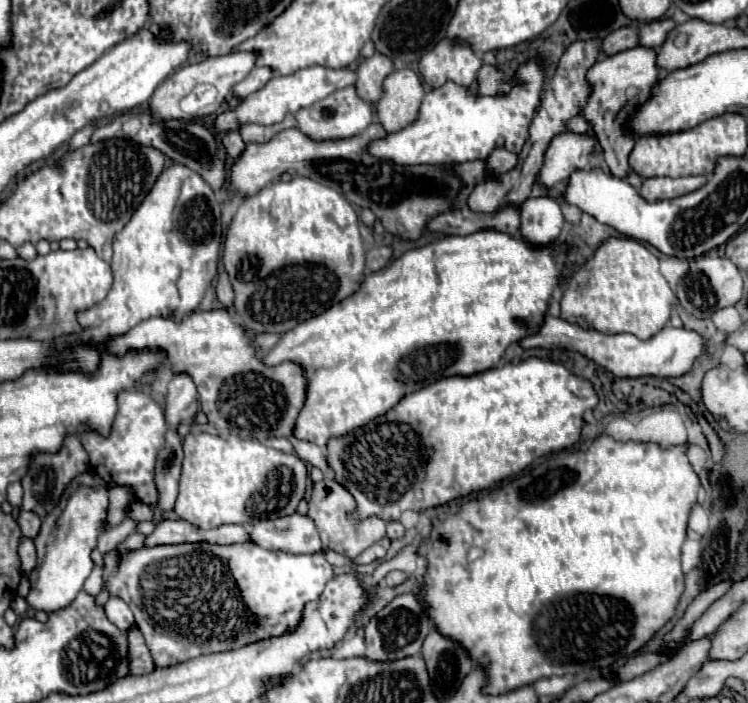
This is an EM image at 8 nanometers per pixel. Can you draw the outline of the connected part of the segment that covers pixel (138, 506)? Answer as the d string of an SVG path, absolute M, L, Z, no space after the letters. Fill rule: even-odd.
M135 501L127 507L127 515L131 515L137 523L143 523L143 521L153 521L155 513L153 513L153 507L147 505L147 503L141 503L141 501Z

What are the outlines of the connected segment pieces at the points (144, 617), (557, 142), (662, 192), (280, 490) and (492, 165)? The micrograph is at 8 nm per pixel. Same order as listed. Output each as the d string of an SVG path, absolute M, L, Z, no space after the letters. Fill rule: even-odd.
M183 543L183 545L157 545L157 547L141 547L135 551L127 551L119 557L119 551L113 549L109 553L105 553L105 567L103 567L103 589L109 591L109 595L123 599L129 609L135 615L135 623L139 627L139 631L145 637L145 643L149 647L149 651L153 653L153 661L155 667L169 667L169 665L177 665L183 661L189 661L191 657L203 655L203 653L219 653L221 649L233 649L233 647L243 647L247 643L259 641L259 639L267 639L267 637L277 637L283 635L291 629L297 627L297 623L301 621L301 611L305 607L307 601L317 599L327 581L333 577L333 567L327 563L327 559L323 557L323 553L315 553L315 555L289 555L289 553L275 553L275 551L267 551L261 549L257 543L233 543L233 545L209 545L203 543L203 555L191 555L195 551L195 545L191 543Z
M565 131L557 135L545 153L545 163L541 169L541 181L545 187L553 187L559 181L567 181L577 169L583 169L595 151L595 137Z
M651 177L643 179L639 195L653 203L653 201L663 201L663 199L675 199L685 193L691 193L699 189L707 179L705 177Z
M193 425L183 441L183 473L175 513L201 527L219 525L255 525L273 517L285 517L297 511L307 489L305 463L295 453L281 453L259 441L237 435L223 437L215 425Z
M505 147L495 149L489 157L487 157L487 175L501 175L507 173L509 169L513 169L517 165L517 155L507 151Z

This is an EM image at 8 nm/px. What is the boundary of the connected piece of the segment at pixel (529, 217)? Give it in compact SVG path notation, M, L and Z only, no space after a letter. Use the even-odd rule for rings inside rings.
M529 197L521 205L521 235L531 245L551 245L563 229L563 213L551 197Z

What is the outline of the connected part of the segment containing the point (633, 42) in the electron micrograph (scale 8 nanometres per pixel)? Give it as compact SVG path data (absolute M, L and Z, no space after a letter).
M621 27L613 33L609 33L603 41L603 51L607 55L615 55L619 51L625 51L625 49L631 49L631 47L637 47L639 43L639 33L635 27Z

